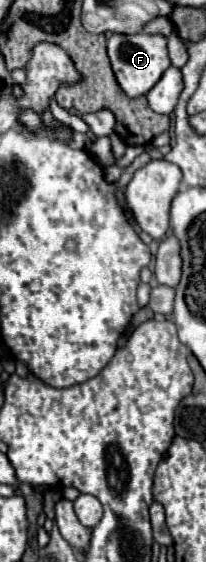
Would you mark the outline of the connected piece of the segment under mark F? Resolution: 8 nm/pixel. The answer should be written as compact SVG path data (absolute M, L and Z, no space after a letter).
M147 33L111 35L107 39L107 55L121 91L129 97L145 95L161 79L163 71L169 67L167 39L163 35L147 35Z

